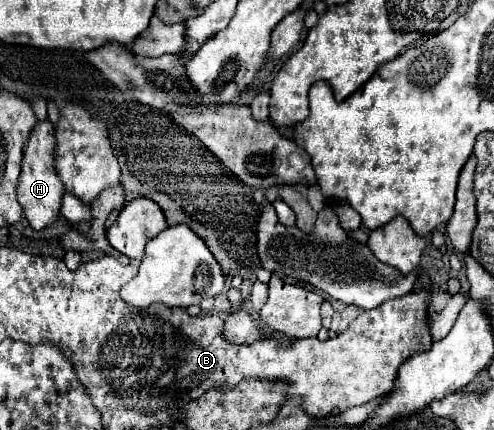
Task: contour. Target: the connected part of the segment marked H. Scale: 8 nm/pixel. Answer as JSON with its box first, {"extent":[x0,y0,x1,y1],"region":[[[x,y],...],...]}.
{"extent":[17,119,65,231],"region":[[[49,119],[37,121],[37,125],[33,127],[33,133],[29,135],[29,141],[25,141],[21,177],[19,177],[19,187],[17,187],[17,201],[25,209],[25,217],[33,229],[37,231],[43,229],[59,215],[63,193],[65,193],[63,183],[53,169],[53,125]]]}

